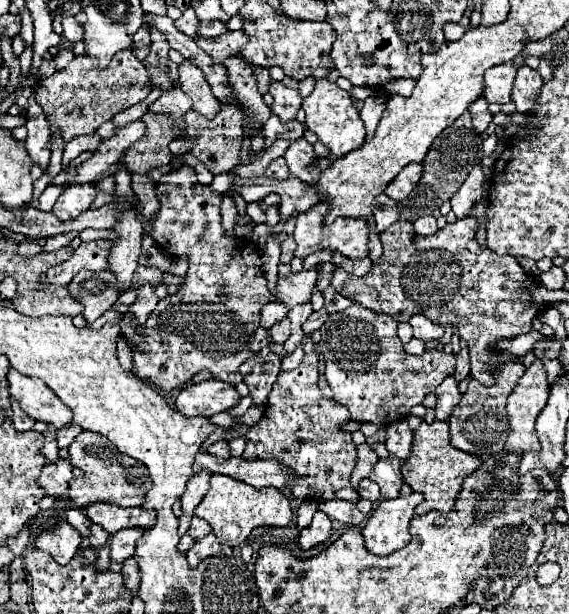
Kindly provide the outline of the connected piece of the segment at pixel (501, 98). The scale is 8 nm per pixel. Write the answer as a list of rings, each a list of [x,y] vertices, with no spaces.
[[[513,63],[495,65],[485,71],[485,99],[489,103],[509,103],[517,67]]]

